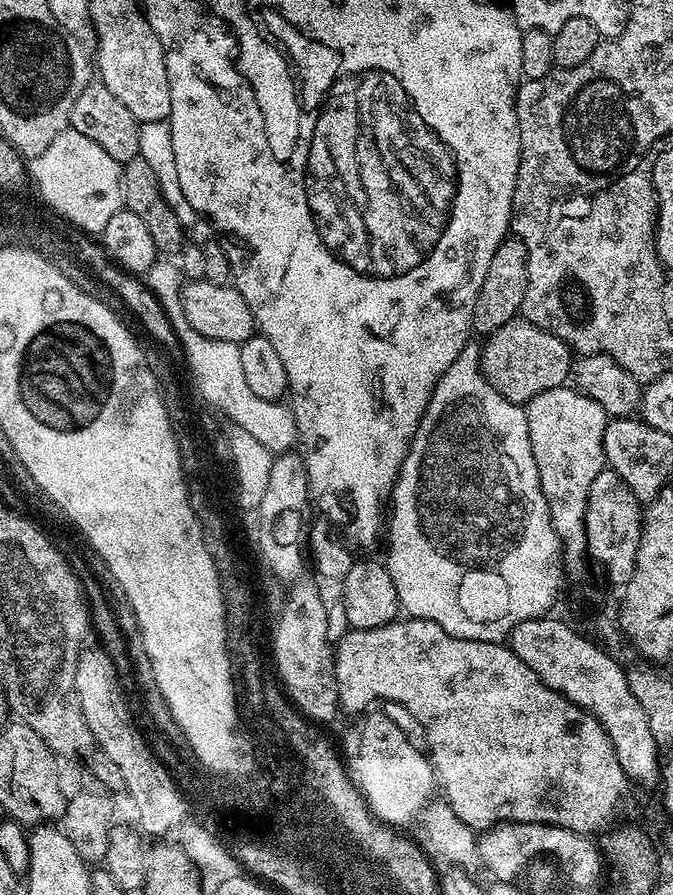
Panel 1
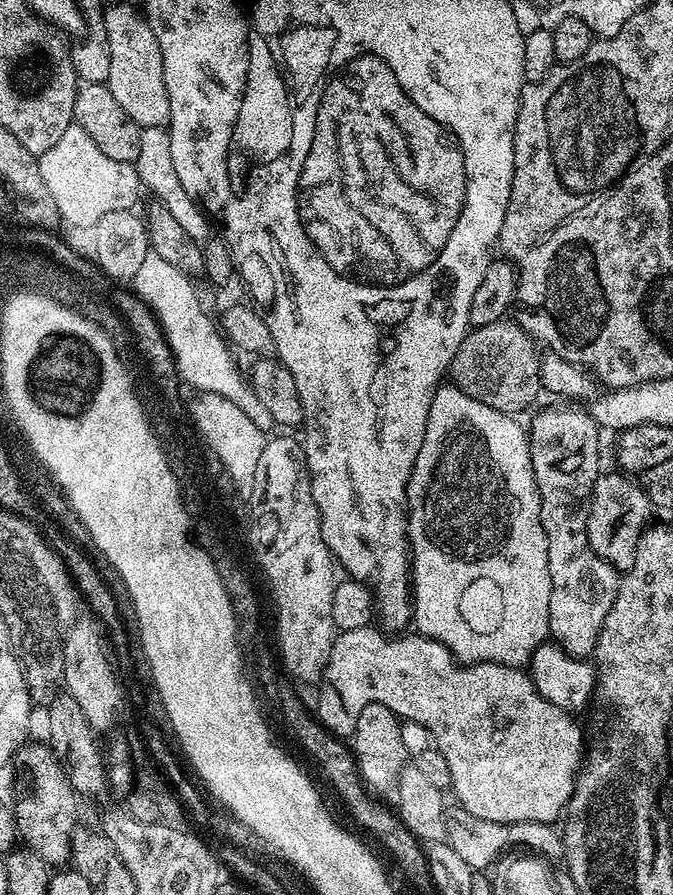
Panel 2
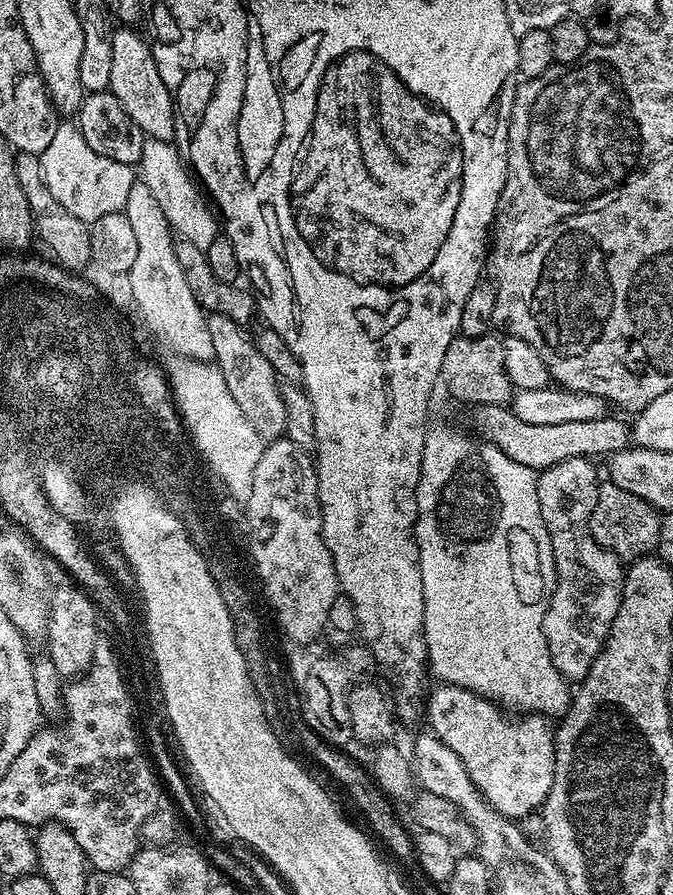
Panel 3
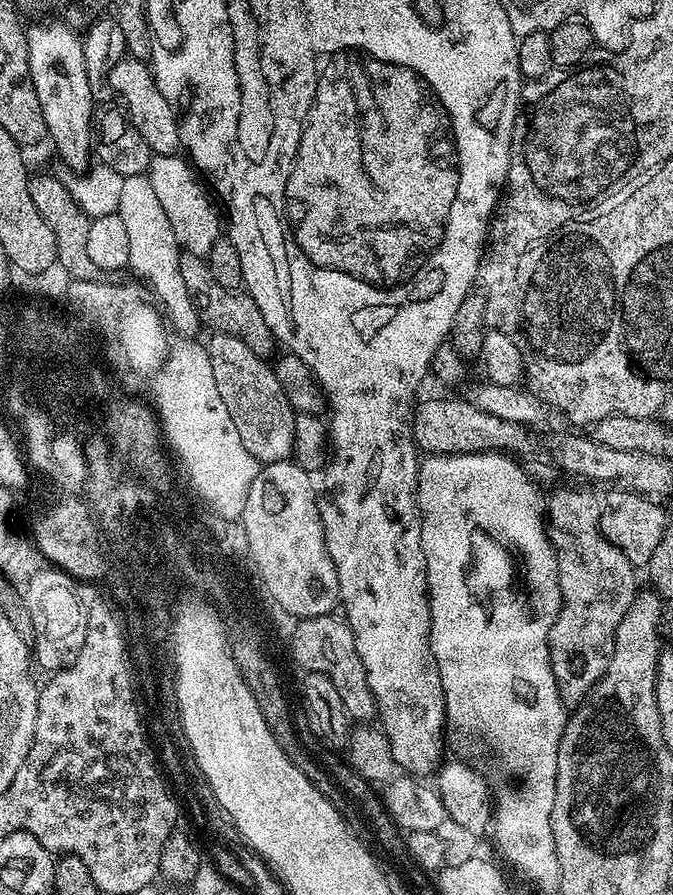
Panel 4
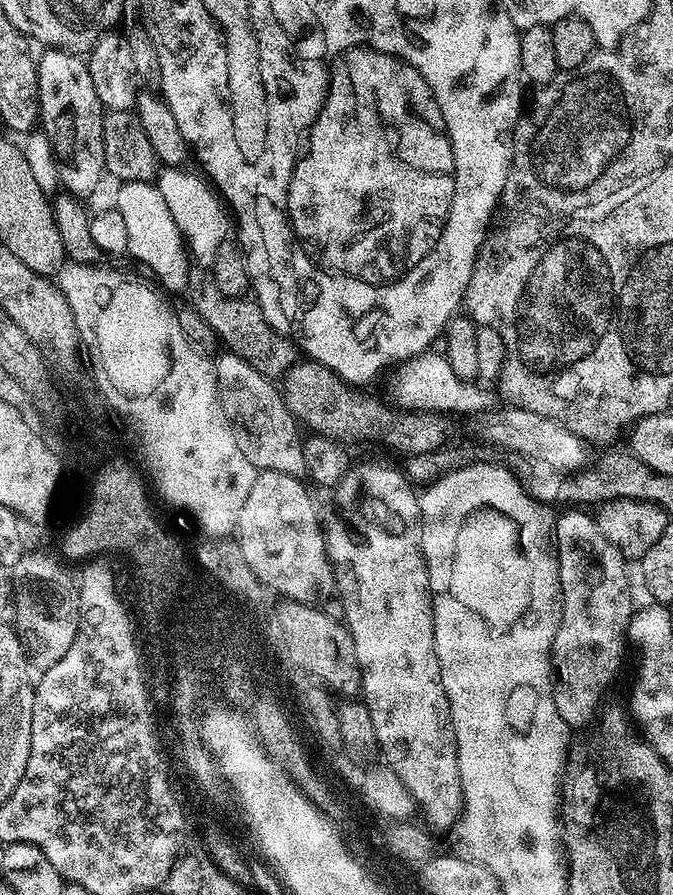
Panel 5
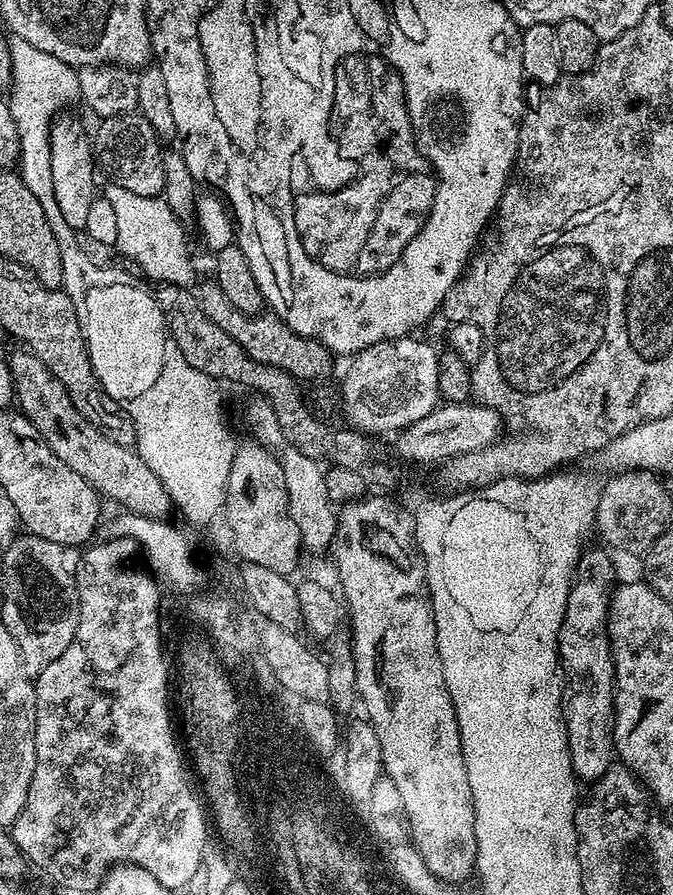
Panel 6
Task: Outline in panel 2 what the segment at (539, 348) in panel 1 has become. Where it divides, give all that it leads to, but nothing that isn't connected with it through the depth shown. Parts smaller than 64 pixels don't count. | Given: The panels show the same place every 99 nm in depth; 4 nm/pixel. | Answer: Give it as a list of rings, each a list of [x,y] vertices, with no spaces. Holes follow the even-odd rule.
[[[505,318],[469,331],[452,359],[450,380],[470,398],[478,398],[478,402],[486,402],[494,410],[520,414],[516,412],[530,407],[536,395],[541,395],[540,358],[536,341],[519,323]]]

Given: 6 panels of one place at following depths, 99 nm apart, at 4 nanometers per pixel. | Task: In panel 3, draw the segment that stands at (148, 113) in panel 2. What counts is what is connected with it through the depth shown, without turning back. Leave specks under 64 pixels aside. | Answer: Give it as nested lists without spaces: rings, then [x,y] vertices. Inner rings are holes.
[[[120,26],[113,31],[112,49],[114,58],[110,61],[109,89],[122,102],[122,110],[134,118],[134,122],[143,130],[145,137],[175,141],[178,133],[176,109],[172,102],[172,93],[168,91],[166,82],[162,82],[162,74],[158,74],[158,66],[154,62],[149,41],[128,26]]]

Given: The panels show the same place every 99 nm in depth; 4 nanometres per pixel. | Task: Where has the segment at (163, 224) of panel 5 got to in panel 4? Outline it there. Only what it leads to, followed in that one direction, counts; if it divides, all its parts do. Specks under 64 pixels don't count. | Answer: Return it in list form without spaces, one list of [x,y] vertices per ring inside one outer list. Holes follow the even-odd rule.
[[[147,175],[125,176],[122,182],[122,196],[118,201],[116,211],[119,212],[123,224],[126,226],[126,235],[130,241],[130,258],[128,268],[136,276],[141,276],[148,283],[148,288],[160,299],[159,307],[166,313],[167,323],[186,337],[195,337],[196,331],[201,331],[202,325],[194,306],[190,302],[190,294],[186,294],[186,285],[182,283],[182,270],[180,269],[180,244],[175,240],[174,231],[171,229],[170,221],[158,202],[157,195]]]

